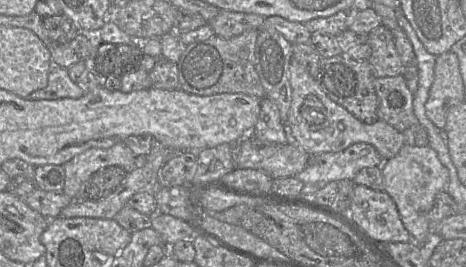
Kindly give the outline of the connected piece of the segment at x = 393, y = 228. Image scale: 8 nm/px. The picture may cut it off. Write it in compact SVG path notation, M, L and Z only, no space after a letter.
M354 185L347 214L355 225L378 242L407 243L412 240L396 204L385 191Z

